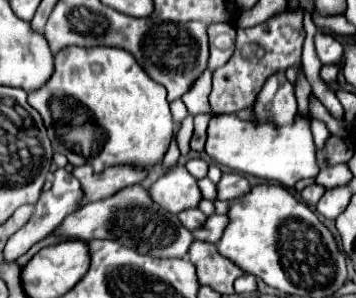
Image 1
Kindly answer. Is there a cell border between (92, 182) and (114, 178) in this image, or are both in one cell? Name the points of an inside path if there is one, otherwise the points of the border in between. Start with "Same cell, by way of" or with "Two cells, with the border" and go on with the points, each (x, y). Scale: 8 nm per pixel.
Same cell, by way of (103, 184)

